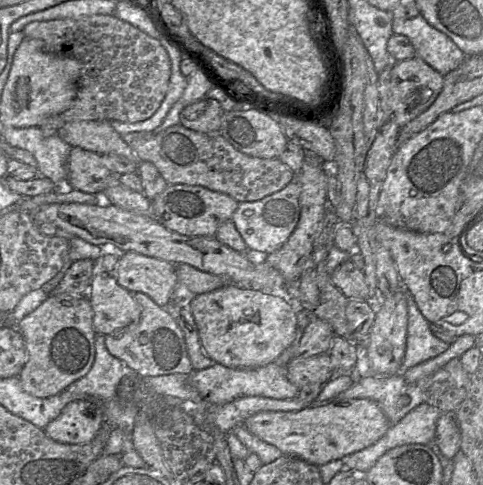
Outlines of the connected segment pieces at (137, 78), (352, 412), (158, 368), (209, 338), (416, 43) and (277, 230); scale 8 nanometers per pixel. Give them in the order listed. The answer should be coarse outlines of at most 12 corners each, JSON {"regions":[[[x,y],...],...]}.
{"regions":[[[114,15],[22,32],[82,64],[70,107],[41,122],[146,120],[171,76],[157,39]],[[369,399],[264,411],[242,424],[317,466],[391,427]],[[148,295],[137,325],[105,336],[109,353],[142,377],[188,376],[179,325]],[[229,283],[191,312],[216,364],[254,369],[298,336],[283,298]],[[421,14],[393,19],[416,56],[444,76],[467,58]],[[293,180],[231,219],[248,251],[271,254],[300,218]]]}

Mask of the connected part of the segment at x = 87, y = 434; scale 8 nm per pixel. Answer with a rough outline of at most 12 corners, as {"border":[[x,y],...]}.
{"border":[[73,400],[43,430],[89,443],[104,423],[99,401]]}

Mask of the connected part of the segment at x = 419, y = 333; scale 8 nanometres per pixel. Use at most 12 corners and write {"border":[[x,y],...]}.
{"border":[[407,293],[408,324],[400,373],[435,358],[450,344],[438,339]]}

